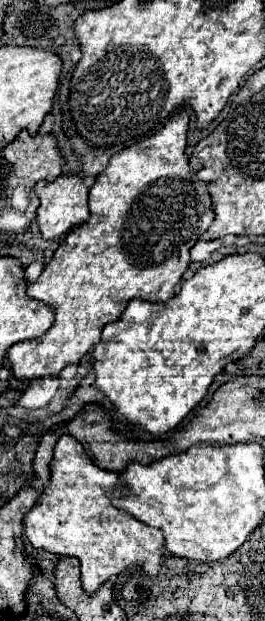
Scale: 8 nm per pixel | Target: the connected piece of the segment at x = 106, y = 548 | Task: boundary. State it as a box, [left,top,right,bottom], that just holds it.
[23,436,165,594]

